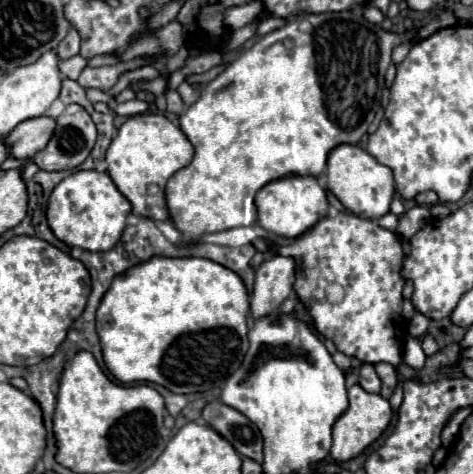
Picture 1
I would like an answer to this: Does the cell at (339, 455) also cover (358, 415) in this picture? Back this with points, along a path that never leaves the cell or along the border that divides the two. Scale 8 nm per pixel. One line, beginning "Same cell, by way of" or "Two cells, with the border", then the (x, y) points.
Same cell, by way of (341, 424)

